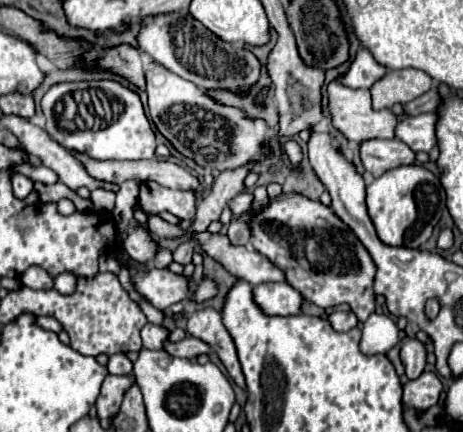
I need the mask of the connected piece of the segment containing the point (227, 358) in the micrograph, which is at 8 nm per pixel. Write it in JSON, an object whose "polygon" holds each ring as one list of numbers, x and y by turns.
{"polygon":[[206,307,198,313,192,313,188,317,188,333,196,339,202,339,204,343,208,343,208,347,220,357,220,361,224,363,228,375,234,379,234,383,246,391,246,381,244,381,244,373,236,355,236,347,234,341,230,337,230,333,226,331,222,317,216,309]]}

